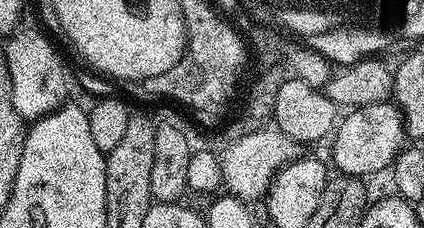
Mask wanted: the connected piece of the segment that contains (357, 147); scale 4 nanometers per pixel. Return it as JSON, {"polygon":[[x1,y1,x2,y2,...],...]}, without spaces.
{"polygon":[[386,100,349,110,346,115,338,121,331,138,333,162,341,169,338,171,345,176,366,176,377,174,380,170,388,171,407,142,401,111,392,101]]}

